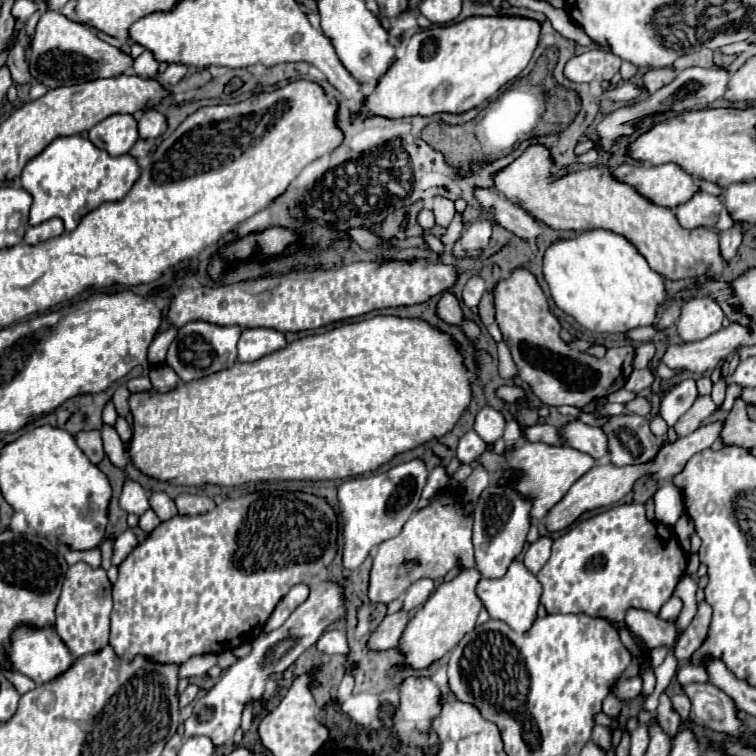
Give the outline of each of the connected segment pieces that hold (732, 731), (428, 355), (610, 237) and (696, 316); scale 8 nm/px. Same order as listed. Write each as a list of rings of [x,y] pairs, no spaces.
[[[690,683],[682,687],[684,695],[690,699],[690,719],[714,731],[724,731],[728,735],[740,735],[744,731],[742,721],[736,717],[736,707],[710,683]]]
[[[375,315],[356,322],[345,322],[342,327],[336,327],[326,333],[310,333],[292,341],[284,349],[274,351],[254,363],[234,363],[234,367],[226,371],[218,371],[218,375],[208,375],[198,383],[182,383],[174,391],[168,393],[152,393],[142,397],[136,407],[132,407],[134,415],[134,435],[130,441],[128,457],[134,465],[160,481],[170,481],[176,485],[242,485],[248,481],[334,481],[356,477],[364,473],[372,473],[392,457],[416,449],[432,439],[444,437],[458,423],[462,413],[468,409],[472,401],[472,385],[474,371],[464,365],[464,349],[438,327],[422,321],[422,319],[404,319],[392,315]]]
[[[604,229],[552,241],[542,257],[542,273],[554,303],[588,331],[626,333],[634,327],[654,325],[658,307],[668,299],[664,277],[650,269],[636,245]]]
[[[704,297],[692,299],[690,303],[686,303],[678,319],[678,325],[676,325],[678,335],[686,343],[700,341],[720,331],[722,319],[724,319],[724,311],[712,299],[704,299]]]

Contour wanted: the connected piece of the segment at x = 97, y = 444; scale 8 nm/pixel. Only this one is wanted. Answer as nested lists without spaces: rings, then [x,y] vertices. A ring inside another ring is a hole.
[[[80,431],[76,435],[76,443],[78,447],[84,451],[84,455],[98,465],[104,459],[104,449],[102,449],[102,437],[100,431]]]

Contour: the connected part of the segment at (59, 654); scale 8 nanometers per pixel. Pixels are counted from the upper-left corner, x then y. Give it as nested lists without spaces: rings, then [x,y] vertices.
[[[18,627],[18,631],[14,631],[14,639],[10,643],[8,657],[10,657],[12,667],[18,673],[30,677],[36,685],[42,685],[42,683],[48,683],[48,681],[60,677],[74,663],[74,657],[70,655],[70,651],[66,651],[66,645],[58,639],[54,627],[46,627],[42,631],[34,631],[30,627]]]

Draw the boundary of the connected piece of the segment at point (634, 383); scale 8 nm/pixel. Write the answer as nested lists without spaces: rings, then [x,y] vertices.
[[[650,367],[638,369],[638,371],[632,371],[632,375],[630,375],[630,379],[626,381],[624,389],[626,389],[626,391],[632,391],[632,393],[642,393],[642,389],[652,387],[654,379],[656,379],[656,375],[654,375],[654,371],[652,371]]]

